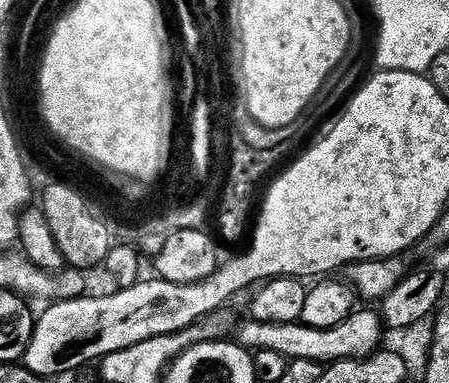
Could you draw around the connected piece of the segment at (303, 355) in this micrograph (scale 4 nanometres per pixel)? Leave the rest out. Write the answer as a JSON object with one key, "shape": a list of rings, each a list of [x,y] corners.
{"shape":[[[356,310],[340,326],[331,328],[313,328],[304,323],[265,324],[259,320],[247,319],[246,324],[239,323],[236,328],[236,340],[251,353],[260,350],[276,350],[291,360],[315,360],[323,366],[329,366],[336,360],[364,360],[379,351],[384,333],[384,321],[377,311],[362,312]]]}

